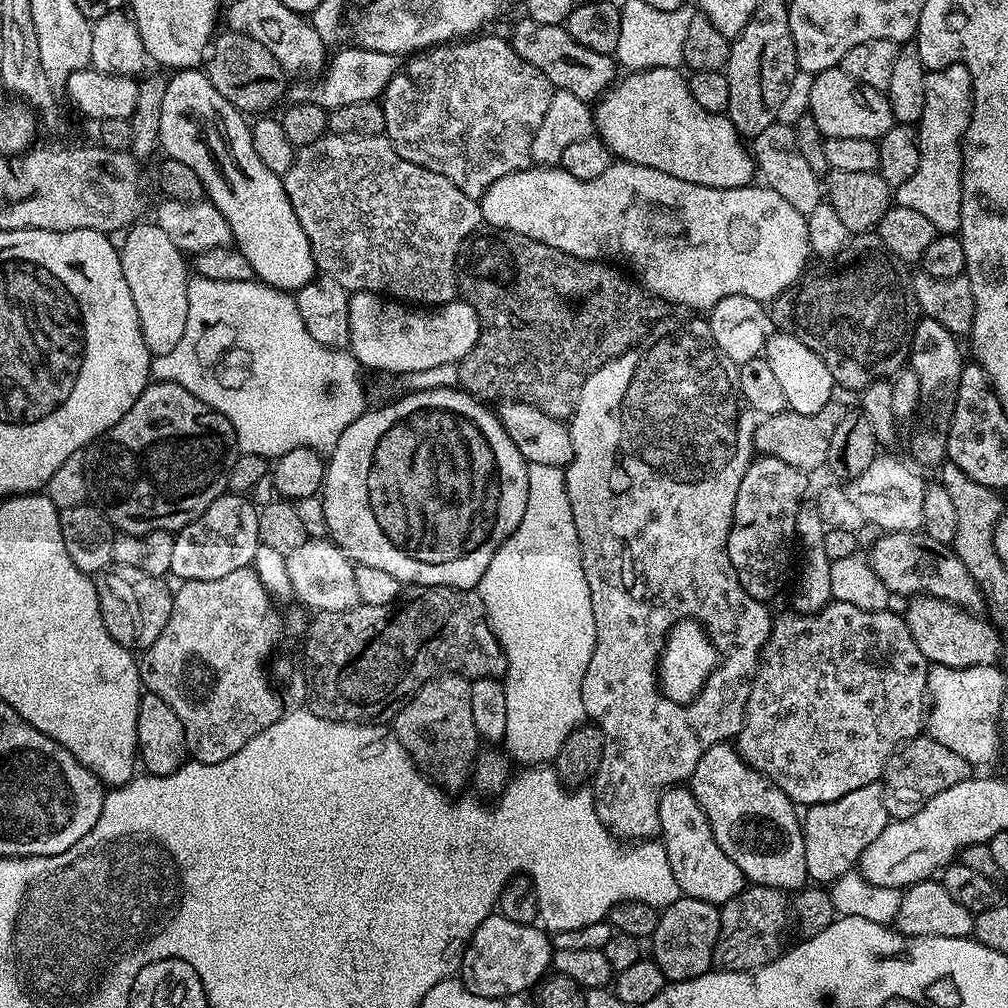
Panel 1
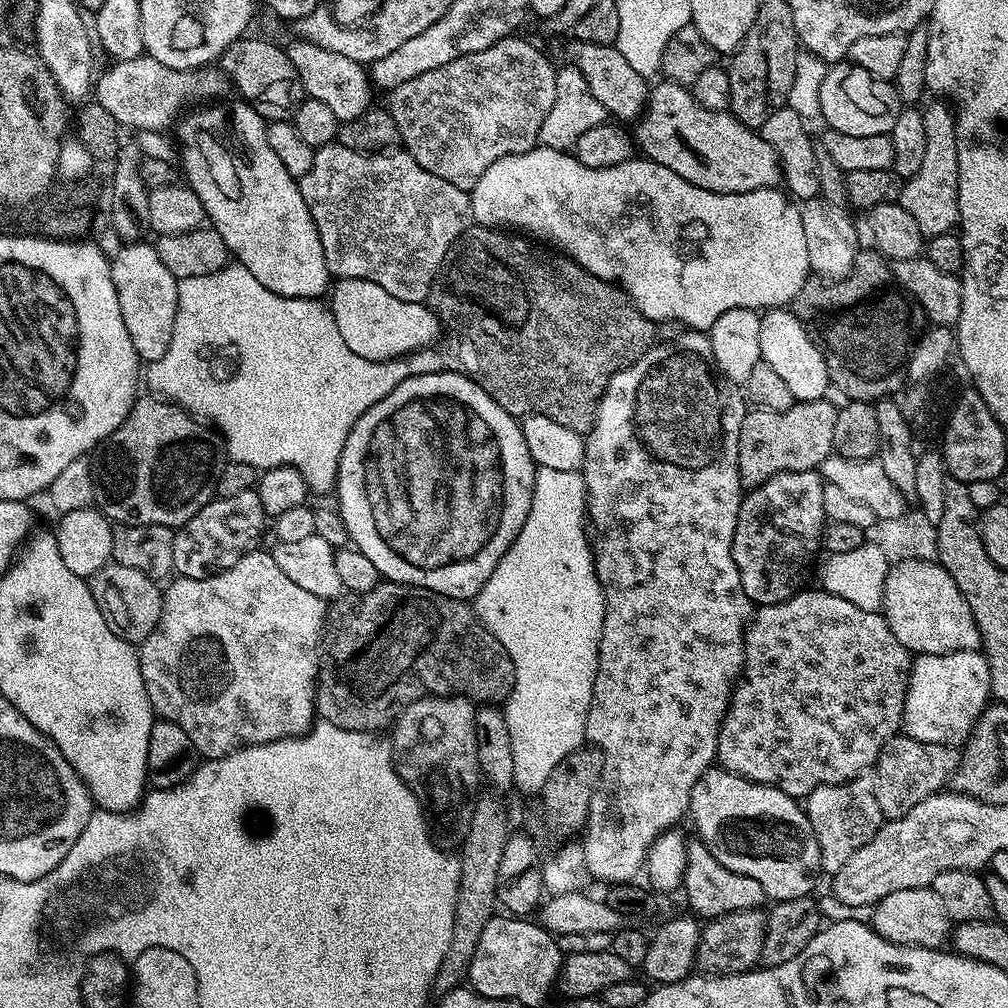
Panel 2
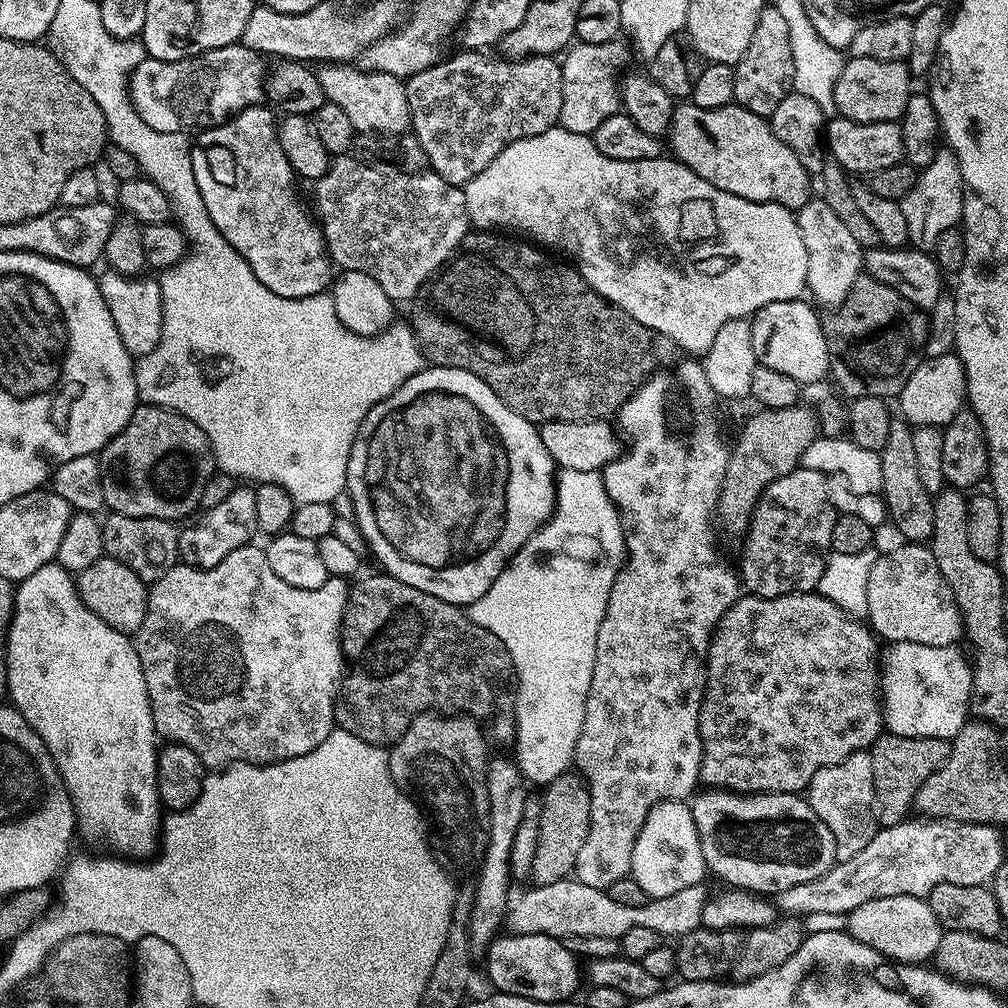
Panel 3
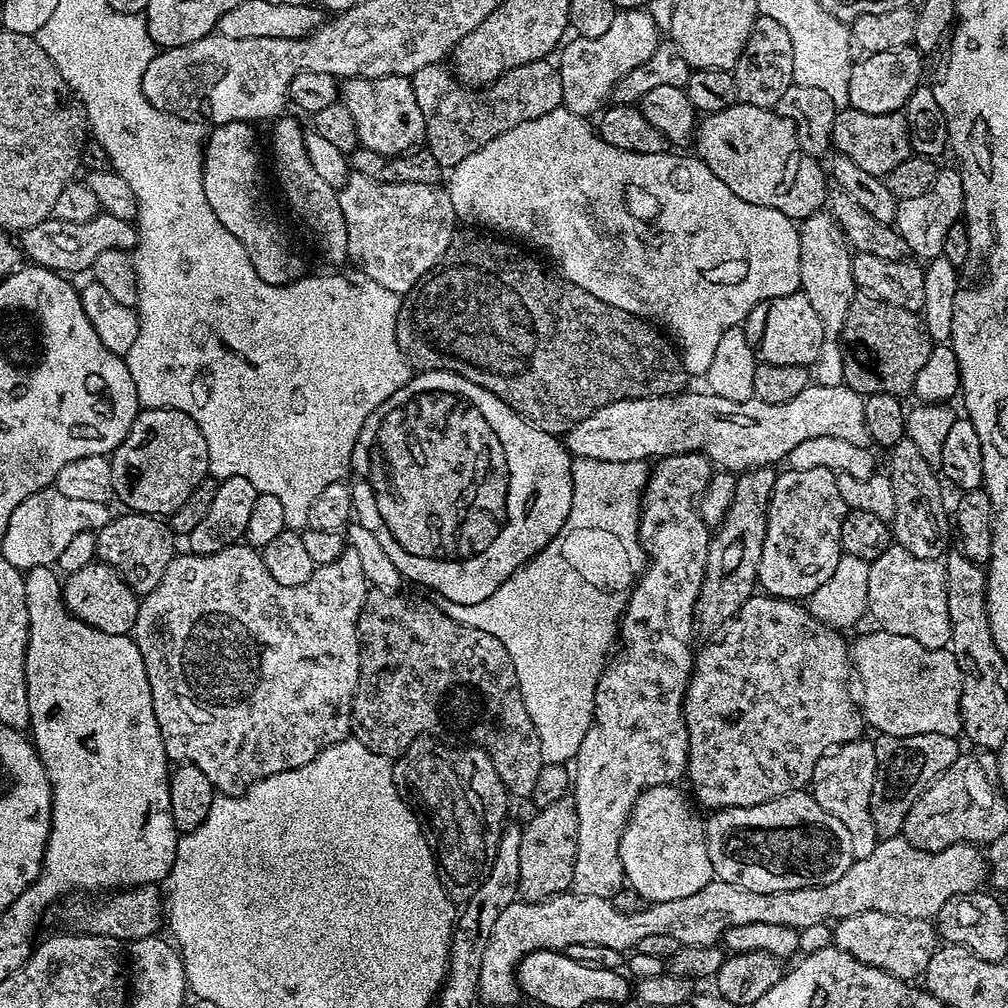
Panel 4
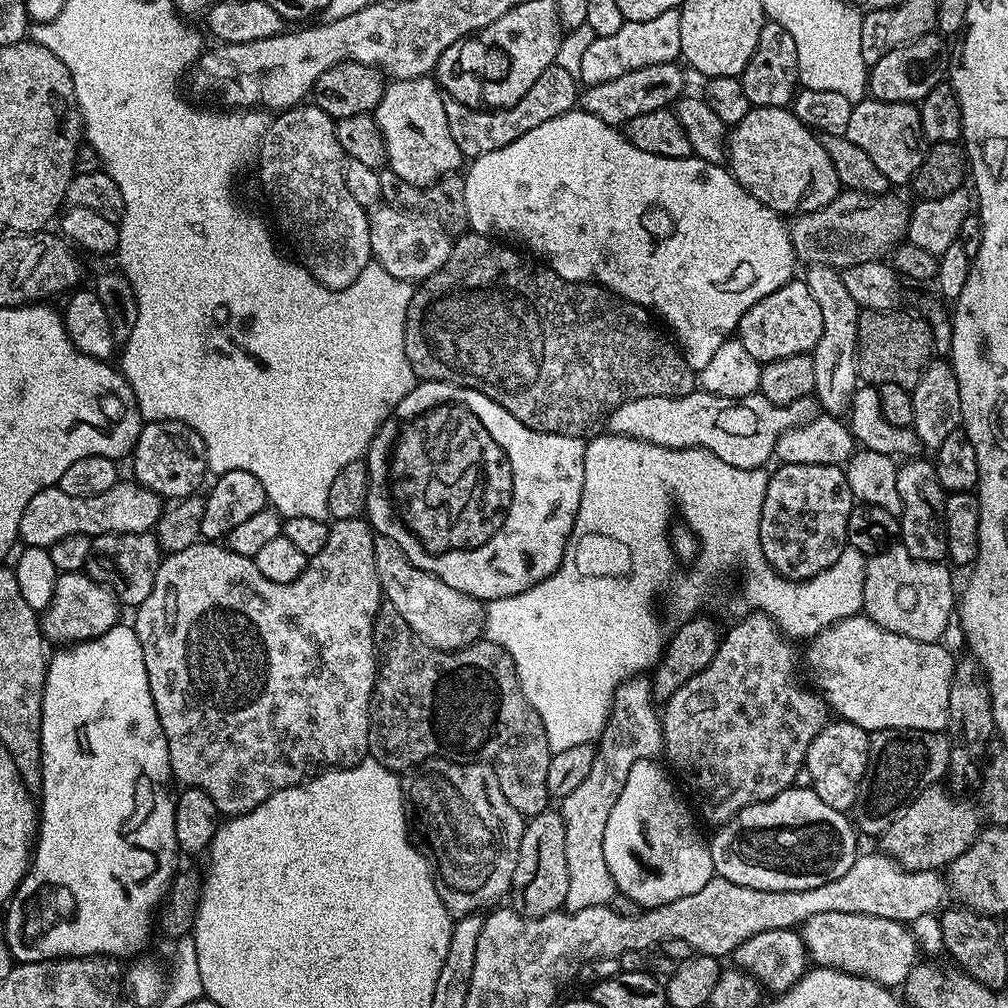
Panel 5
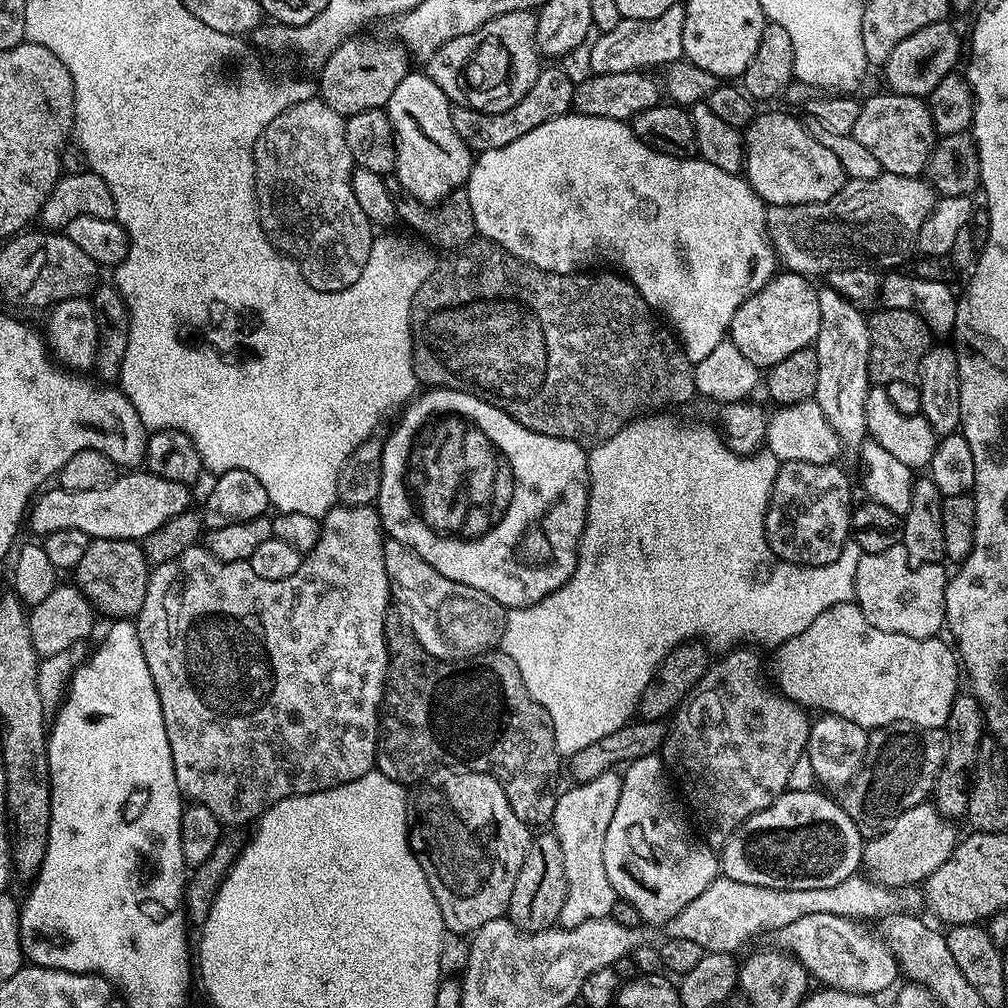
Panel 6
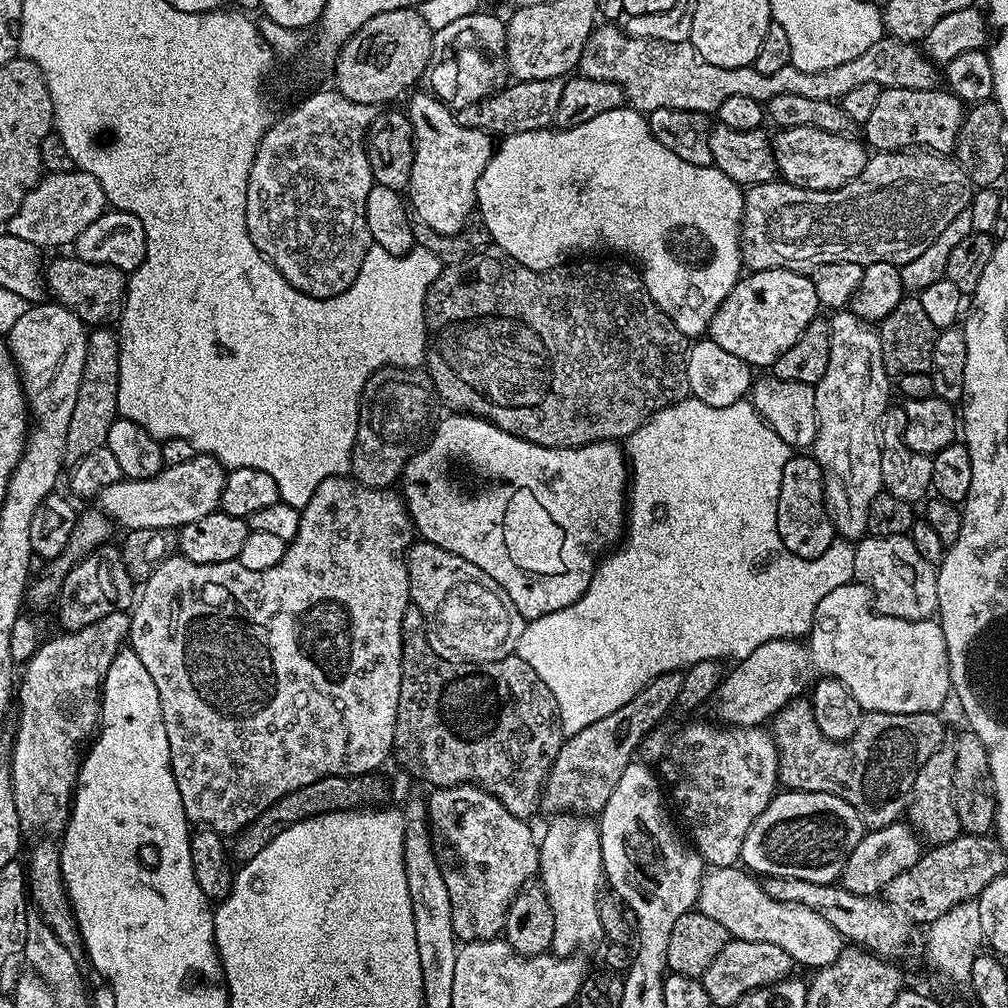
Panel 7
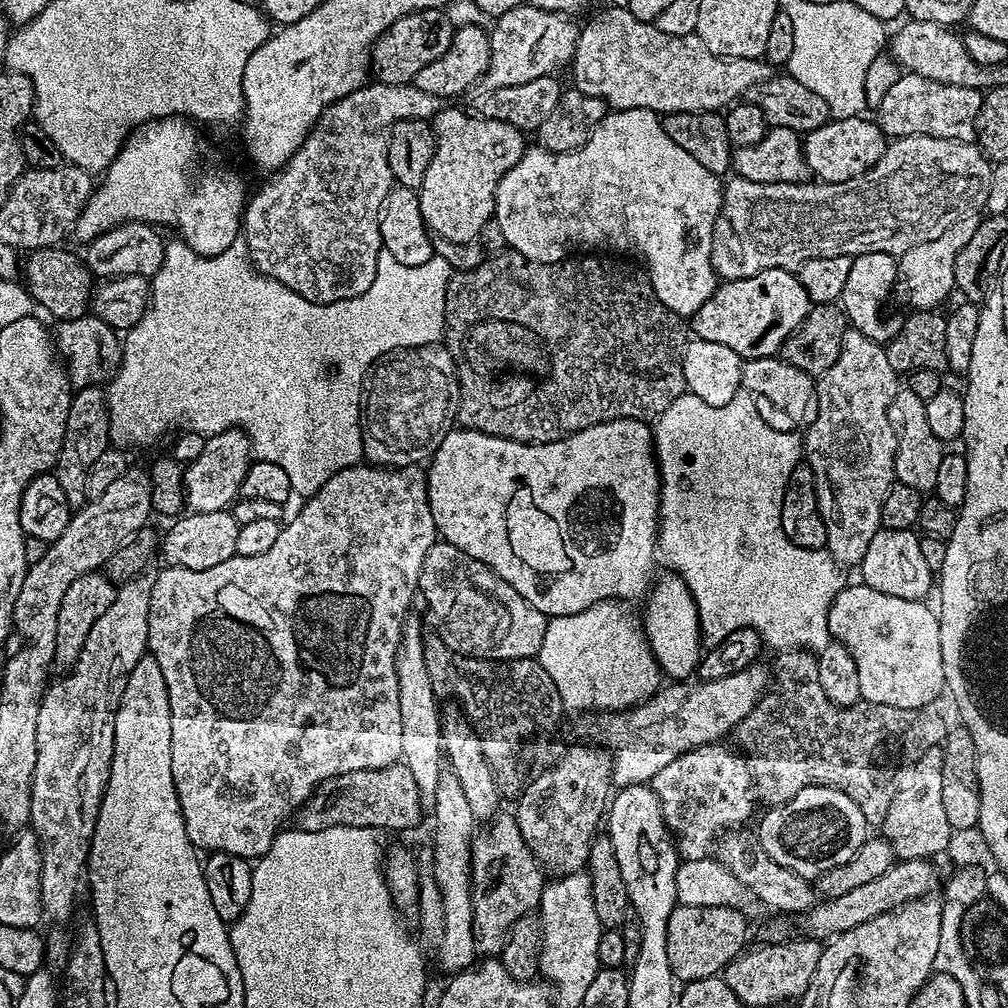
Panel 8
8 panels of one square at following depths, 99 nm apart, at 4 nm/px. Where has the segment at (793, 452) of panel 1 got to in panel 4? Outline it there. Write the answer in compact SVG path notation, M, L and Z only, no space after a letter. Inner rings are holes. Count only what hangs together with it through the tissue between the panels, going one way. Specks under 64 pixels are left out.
M769 466L752 468L749 472L742 472L736 476L736 489L728 513L711 533L708 542L704 581L696 599L696 627L701 633L719 632L726 621L757 591L758 558L762 558L768 503L777 475L777 469Z

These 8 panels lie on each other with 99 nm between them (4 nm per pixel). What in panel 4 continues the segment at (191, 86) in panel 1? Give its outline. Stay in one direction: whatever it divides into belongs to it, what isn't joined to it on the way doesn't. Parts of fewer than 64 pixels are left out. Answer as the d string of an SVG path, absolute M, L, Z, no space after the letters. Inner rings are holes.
M230 122L219 125L213 136L211 133L206 144L204 189L218 220L252 253L258 274L267 284L283 286L301 279L300 260L292 253L287 234L272 217L271 202L264 200L264 164L252 128L248 122Z

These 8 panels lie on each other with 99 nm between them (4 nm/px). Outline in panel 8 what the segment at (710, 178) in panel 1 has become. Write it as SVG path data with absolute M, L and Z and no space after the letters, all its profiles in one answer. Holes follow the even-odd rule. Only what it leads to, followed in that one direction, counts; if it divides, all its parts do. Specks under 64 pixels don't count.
M861 114L842 118L832 118L828 123L818 126L818 130L807 133L803 137L804 160L808 163L809 173L817 181L833 184L846 182L850 178L858 178L866 170L870 170L882 158L886 147L884 131L875 119Z

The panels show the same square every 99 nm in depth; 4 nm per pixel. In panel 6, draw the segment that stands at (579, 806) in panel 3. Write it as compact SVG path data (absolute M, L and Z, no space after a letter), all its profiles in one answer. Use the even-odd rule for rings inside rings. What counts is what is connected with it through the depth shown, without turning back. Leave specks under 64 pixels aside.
M550 832L537 839L535 837L528 847L527 856L511 890L507 919L521 932L543 932L553 927L559 921L566 888L561 844Z

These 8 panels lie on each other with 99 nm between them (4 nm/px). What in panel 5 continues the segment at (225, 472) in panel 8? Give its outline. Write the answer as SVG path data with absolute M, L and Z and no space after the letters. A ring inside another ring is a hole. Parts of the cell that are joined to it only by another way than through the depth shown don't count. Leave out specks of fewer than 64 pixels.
M117 482L106 494L90 498L74 498L59 486L43 488L22 510L20 540L30 548L49 549L54 542L79 532L93 538L107 532L152 532L160 521L161 511L161 497L135 482Z

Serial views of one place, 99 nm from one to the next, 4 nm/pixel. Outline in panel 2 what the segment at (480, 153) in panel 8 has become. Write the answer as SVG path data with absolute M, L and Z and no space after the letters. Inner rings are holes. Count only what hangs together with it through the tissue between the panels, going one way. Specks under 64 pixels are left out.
M296 38L293 41L292 45L287 45L286 51L290 62L294 62L294 70L298 70L307 99L322 102L341 122L357 119L373 107L374 85L365 65L342 54L334 54L332 50L322 50L309 40Z

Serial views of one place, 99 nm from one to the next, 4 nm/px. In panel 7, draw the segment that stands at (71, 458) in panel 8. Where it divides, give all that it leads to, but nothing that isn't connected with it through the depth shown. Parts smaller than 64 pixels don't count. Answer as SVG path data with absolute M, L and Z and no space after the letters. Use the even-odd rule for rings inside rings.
M96 326L88 333L86 366L82 366L82 386L78 386L78 402L70 418L70 430L66 430L64 459L69 465L79 462L86 454L105 447L110 426L118 418L118 358L120 337L111 327Z

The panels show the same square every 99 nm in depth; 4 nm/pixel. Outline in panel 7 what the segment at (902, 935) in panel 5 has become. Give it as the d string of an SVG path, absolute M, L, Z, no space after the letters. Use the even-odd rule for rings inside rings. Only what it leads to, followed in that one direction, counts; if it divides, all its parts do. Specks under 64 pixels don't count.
M740 866L709 867L700 883L700 897L696 899L696 908L706 914L706 918L722 922L729 937L782 946L782 950L786 950L797 965L805 964L811 970L825 968L839 958L846 948L844 937L838 934L834 926L830 926L830 922L826 922L826 918L822 918L822 914L814 914L814 910L806 910L806 906L801 904L787 904L770 898L770 894L764 892L763 883Z

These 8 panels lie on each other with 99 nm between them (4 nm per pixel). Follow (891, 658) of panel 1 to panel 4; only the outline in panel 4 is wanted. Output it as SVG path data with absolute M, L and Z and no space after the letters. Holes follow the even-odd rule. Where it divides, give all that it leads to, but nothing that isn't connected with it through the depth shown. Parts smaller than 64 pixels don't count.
M754 594L730 619L723 628L711 637L704 649L697 651L692 666L692 677L684 695L684 721L688 735L688 766L686 781L692 787L691 795L701 809L719 810L721 808L741 808L758 806L772 800L775 796L785 796L787 792L798 792L809 787L812 771L829 749L845 744L850 740L859 740L865 735L864 713L860 711L854 692L848 689L850 684L850 644L843 640L841 633L829 624L822 623L809 614L803 603L795 600L780 600L776 596Z

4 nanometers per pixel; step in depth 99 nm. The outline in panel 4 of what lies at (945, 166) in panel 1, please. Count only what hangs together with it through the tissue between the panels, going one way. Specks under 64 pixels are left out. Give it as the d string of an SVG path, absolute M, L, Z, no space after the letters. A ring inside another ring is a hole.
M941 167L936 173L936 181L926 194L918 194L918 198L901 200L896 205L895 228L904 238L913 257L927 262L935 256L943 255L943 242L950 228L964 214L964 180L955 167ZM917 256L921 256L917 257Z

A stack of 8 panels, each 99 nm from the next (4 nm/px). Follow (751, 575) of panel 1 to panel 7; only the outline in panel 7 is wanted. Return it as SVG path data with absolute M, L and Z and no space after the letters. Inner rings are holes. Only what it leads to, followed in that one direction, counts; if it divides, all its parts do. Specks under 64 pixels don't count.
M793 454L786 462L786 470L782 470L782 490L778 490L778 534L786 550L803 560L817 560L837 539L836 527L824 500L824 475L815 455Z

